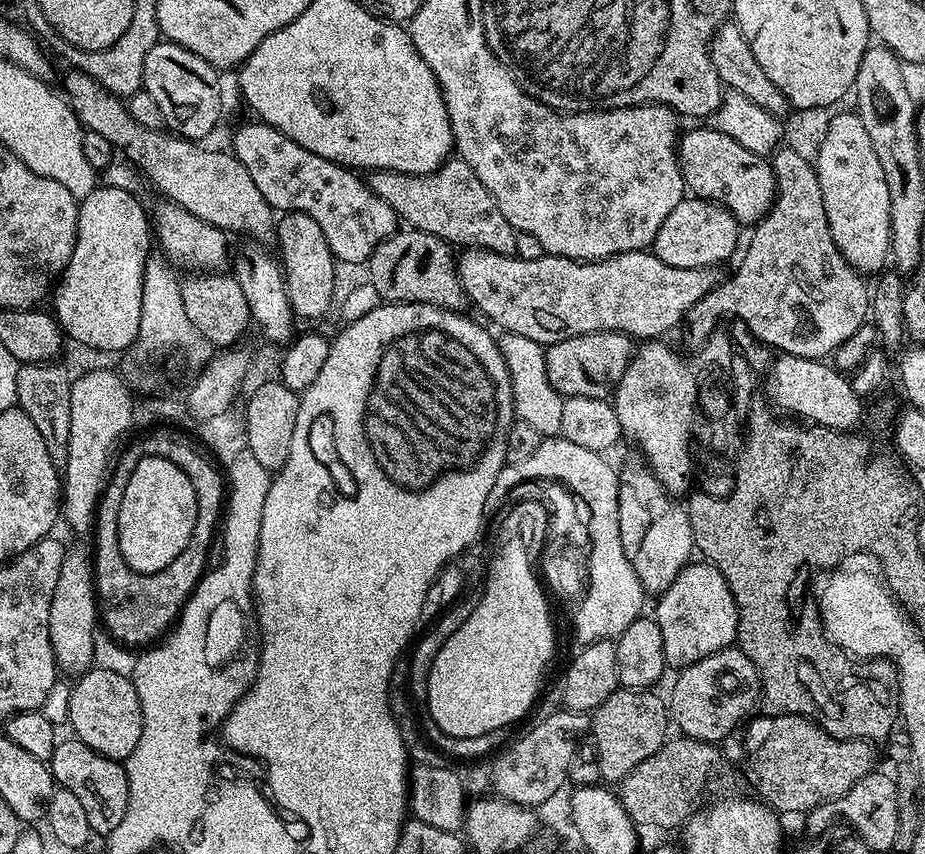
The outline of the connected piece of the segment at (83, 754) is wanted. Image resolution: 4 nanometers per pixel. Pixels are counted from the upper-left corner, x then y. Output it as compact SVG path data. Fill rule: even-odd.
M75 738L61 739L57 743L50 761L52 778L57 785L70 794L74 794L82 802L86 810L86 818L90 821L93 833L100 838L107 837L118 822L122 822L128 805L128 770L119 760L111 760L98 754Z

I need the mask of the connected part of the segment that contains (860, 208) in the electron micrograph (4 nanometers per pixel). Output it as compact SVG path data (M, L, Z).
M854 110L836 112L818 147L814 167L836 251L845 265L853 264L864 272L879 273L890 256L890 190L886 187L886 174L882 174L882 166L874 155L874 146L862 126L862 118Z

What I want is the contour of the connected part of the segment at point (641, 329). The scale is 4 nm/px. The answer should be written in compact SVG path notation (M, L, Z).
M464 248L461 253L456 261L456 272L465 297L481 312L479 315L489 316L497 324L497 329L534 338L534 342L541 346L591 332L625 332L633 338L663 337L663 332L670 331L679 320L681 323L690 306L713 291L722 279L719 267L670 266L659 260L652 250L618 252L601 260L571 260L547 254L542 258L523 260L515 254L503 256L485 248Z

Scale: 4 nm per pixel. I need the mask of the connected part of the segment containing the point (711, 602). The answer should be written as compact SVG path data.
M705 560L686 564L674 582L659 595L654 612L662 634L667 665L681 668L692 665L710 653L731 647L737 634L737 604L725 576Z

